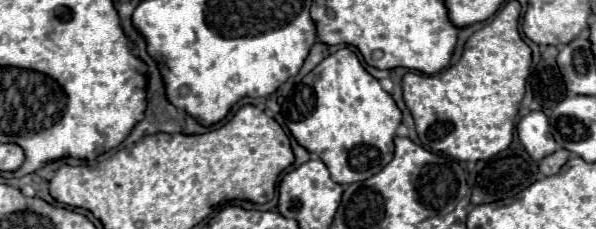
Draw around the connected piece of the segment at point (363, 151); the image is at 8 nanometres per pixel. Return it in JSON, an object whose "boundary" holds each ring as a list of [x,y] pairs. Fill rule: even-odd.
{"boundary":[[[341,48],[335,54],[329,54],[295,86],[295,92],[283,102],[283,118],[295,140],[309,152],[319,154],[337,184],[351,184],[375,176],[385,164],[389,164],[393,158],[395,130],[401,124],[401,110],[391,94],[381,88],[379,80],[361,66],[357,54],[349,48]]]}

